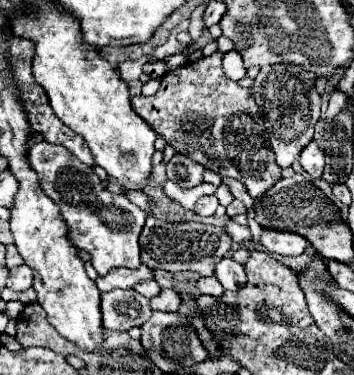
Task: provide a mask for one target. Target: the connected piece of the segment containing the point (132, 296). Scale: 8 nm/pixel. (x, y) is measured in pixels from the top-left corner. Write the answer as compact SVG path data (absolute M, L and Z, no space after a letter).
M112 289L100 299L104 329L128 331L140 327L152 315L150 301L134 289Z

